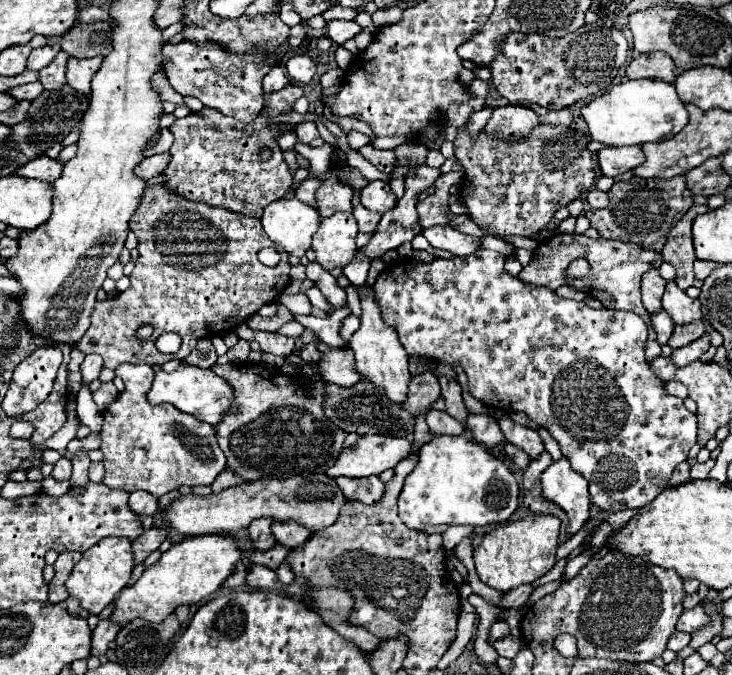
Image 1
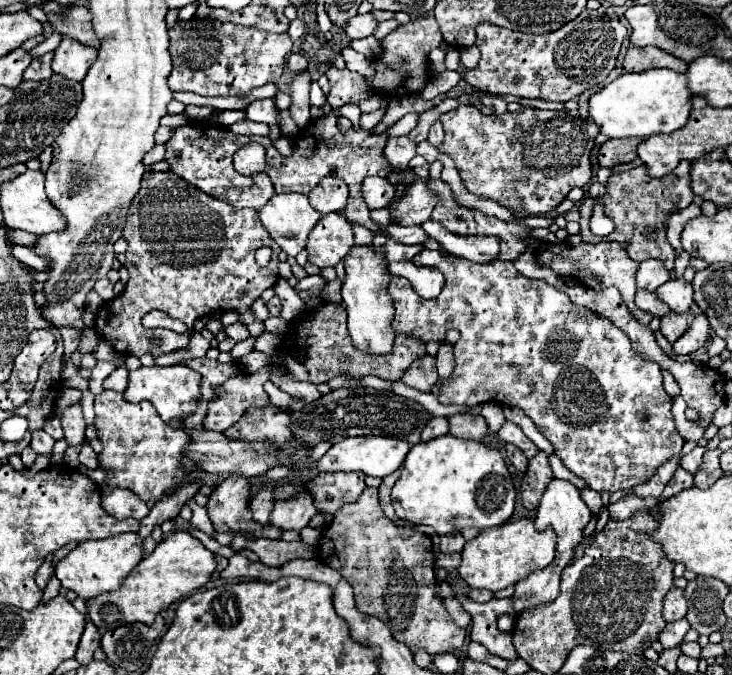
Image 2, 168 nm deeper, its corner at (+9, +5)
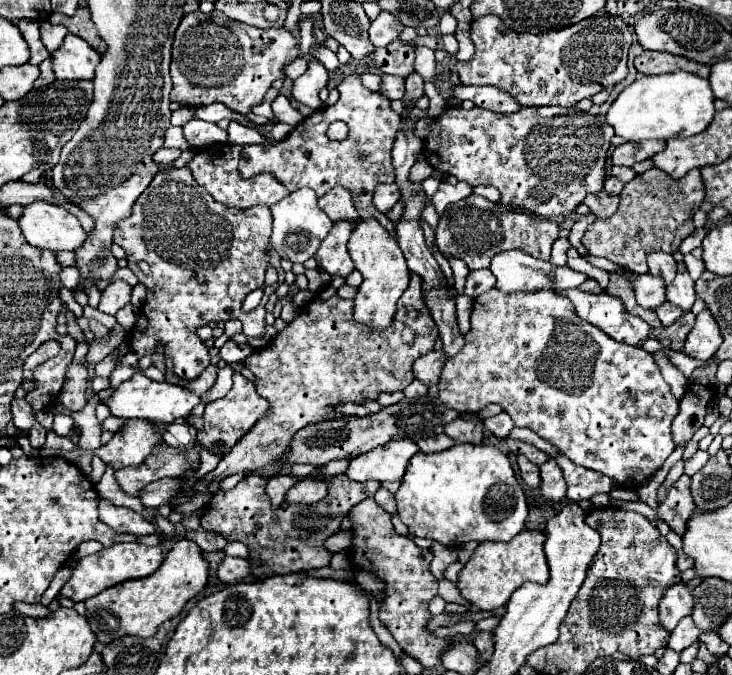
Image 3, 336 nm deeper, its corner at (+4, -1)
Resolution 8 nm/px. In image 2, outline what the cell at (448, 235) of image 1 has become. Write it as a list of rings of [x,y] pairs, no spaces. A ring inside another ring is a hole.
[[[426,220],[422,228],[432,240],[436,240],[444,250],[448,250],[454,256],[468,258],[480,264],[488,260],[498,260],[500,240],[496,240],[496,236],[456,236],[434,220]]]

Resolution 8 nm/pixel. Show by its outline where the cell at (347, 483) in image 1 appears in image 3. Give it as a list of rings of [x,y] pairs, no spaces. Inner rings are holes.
[[[249,474],[233,490],[215,492],[209,502],[209,514],[205,506],[201,516],[201,526],[205,530],[217,532],[229,542],[239,540],[249,546],[249,560],[253,564],[253,576],[257,578],[327,566],[331,560],[331,552],[323,548],[323,540],[337,532],[341,520],[357,502],[373,496],[379,488],[379,482],[353,482],[345,474],[341,474],[329,480],[329,494],[321,502],[313,506],[283,504],[281,508],[273,510],[269,498],[265,496],[265,484],[267,480],[263,476]]]

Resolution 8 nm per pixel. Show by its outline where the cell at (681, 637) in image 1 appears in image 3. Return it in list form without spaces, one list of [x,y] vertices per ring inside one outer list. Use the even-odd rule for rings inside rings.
[[[687,616],[685,620],[681,620],[677,624],[677,628],[671,632],[671,638],[669,638],[669,648],[675,650],[675,652],[681,652],[685,650],[689,644],[693,644],[697,638],[699,638],[701,630],[697,630],[697,626],[693,624],[693,620]]]

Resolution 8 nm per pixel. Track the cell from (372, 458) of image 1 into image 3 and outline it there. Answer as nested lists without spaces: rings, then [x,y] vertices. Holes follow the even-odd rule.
[[[393,440],[389,444],[377,446],[375,450],[369,450],[365,454],[351,458],[345,474],[355,482],[401,480],[405,474],[407,462],[417,452],[419,452],[419,446],[415,442]]]

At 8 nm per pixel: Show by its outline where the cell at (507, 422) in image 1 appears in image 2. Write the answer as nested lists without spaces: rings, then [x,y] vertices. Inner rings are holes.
[[[506,422],[506,424],[498,430],[498,438],[504,440],[504,442],[508,442],[508,444],[518,446],[518,448],[524,452],[526,458],[534,458],[534,456],[538,454],[538,448],[532,444],[532,440],[528,440],[528,438],[524,436],[524,432],[522,432],[516,424],[512,424],[512,422]]]

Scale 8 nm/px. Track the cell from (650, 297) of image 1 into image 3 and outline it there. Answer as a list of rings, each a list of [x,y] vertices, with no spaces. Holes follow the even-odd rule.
[[[653,252],[653,254],[649,254],[647,264],[649,264],[649,274],[651,276],[661,278],[665,284],[673,282],[673,278],[677,274],[677,264],[675,264],[675,260],[673,260],[671,254]]]

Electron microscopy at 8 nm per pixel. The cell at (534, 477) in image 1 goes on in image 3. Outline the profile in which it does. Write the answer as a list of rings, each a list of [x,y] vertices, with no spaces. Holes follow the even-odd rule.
[[[549,458],[543,466],[541,466],[541,500],[549,502],[549,504],[557,504],[561,500],[565,500],[565,479],[561,468],[557,466],[557,462],[553,458]]]

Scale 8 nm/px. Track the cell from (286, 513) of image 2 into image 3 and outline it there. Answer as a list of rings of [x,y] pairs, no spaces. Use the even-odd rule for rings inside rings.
[[[305,478],[299,480],[287,494],[285,502],[287,504],[315,504],[323,500],[327,494],[327,482],[319,478]]]

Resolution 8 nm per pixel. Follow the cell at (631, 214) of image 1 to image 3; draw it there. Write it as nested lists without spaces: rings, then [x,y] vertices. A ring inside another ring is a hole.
[[[649,168],[625,184],[625,188],[619,196],[621,202],[619,202],[617,212],[611,218],[595,218],[595,222],[587,226],[581,242],[589,254],[609,258],[611,262],[615,262],[619,266],[629,266],[629,270],[633,270],[637,274],[645,274],[647,272],[647,254],[661,252],[661,250],[665,250],[667,254],[675,254],[679,250],[681,240],[695,230],[691,218],[703,202],[703,192],[705,190],[703,190],[699,170],[691,170],[687,176],[673,180],[665,172],[661,172],[659,168]]]

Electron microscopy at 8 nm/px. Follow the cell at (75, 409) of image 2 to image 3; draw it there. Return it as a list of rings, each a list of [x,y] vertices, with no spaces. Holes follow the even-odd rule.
[[[69,364],[67,368],[67,380],[61,388],[59,394],[59,402],[69,410],[69,412],[79,412],[85,408],[85,400],[87,400],[87,378],[89,372],[85,366],[79,364]]]

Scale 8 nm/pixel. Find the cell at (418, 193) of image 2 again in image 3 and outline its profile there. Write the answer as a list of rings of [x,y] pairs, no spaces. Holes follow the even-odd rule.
[[[441,182],[439,184],[439,190],[431,198],[431,202],[433,202],[437,214],[443,214],[449,204],[453,204],[453,202],[457,202],[461,198],[467,198],[471,194],[471,190],[473,188],[469,184],[465,184],[465,182],[457,182],[455,186],[453,184],[447,184],[447,182]]]

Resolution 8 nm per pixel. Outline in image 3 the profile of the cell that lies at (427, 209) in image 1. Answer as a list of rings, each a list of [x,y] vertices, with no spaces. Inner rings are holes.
[[[471,194],[455,202],[453,206],[449,206],[449,210],[445,210],[445,214],[441,214],[435,232],[435,244],[439,246],[441,254],[463,258],[467,266],[475,270],[475,268],[489,268],[493,254],[505,250],[523,250],[533,258],[549,260],[551,244],[557,240],[557,234],[559,224],[555,220],[545,220],[541,216],[527,212],[515,212],[501,204]]]

